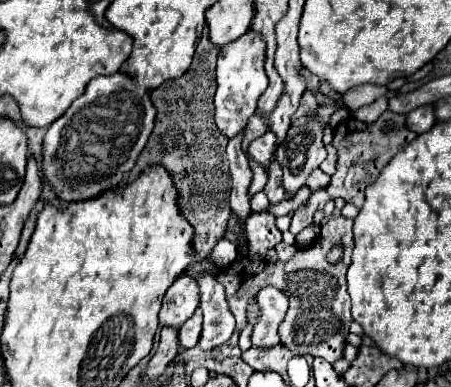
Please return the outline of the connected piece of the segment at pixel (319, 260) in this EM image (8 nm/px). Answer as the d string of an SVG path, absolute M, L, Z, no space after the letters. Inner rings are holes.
M333 213L333 217L329 217L327 223L321 225L321 233L313 241L313 245L297 249L297 253L287 263L267 263L239 257L231 263L227 271L219 273L217 281L225 287L227 303L237 319L237 331L241 333L247 327L247 305L253 301L259 289L263 289L265 285L273 285L283 293L291 293L287 295L289 311L279 325L281 343L297 355L323 357L329 363L341 359L351 321L351 299L347 293L346 273L354 248L353 225L353 219ZM337 245L343 249L343 259L339 263L329 263L327 255Z

